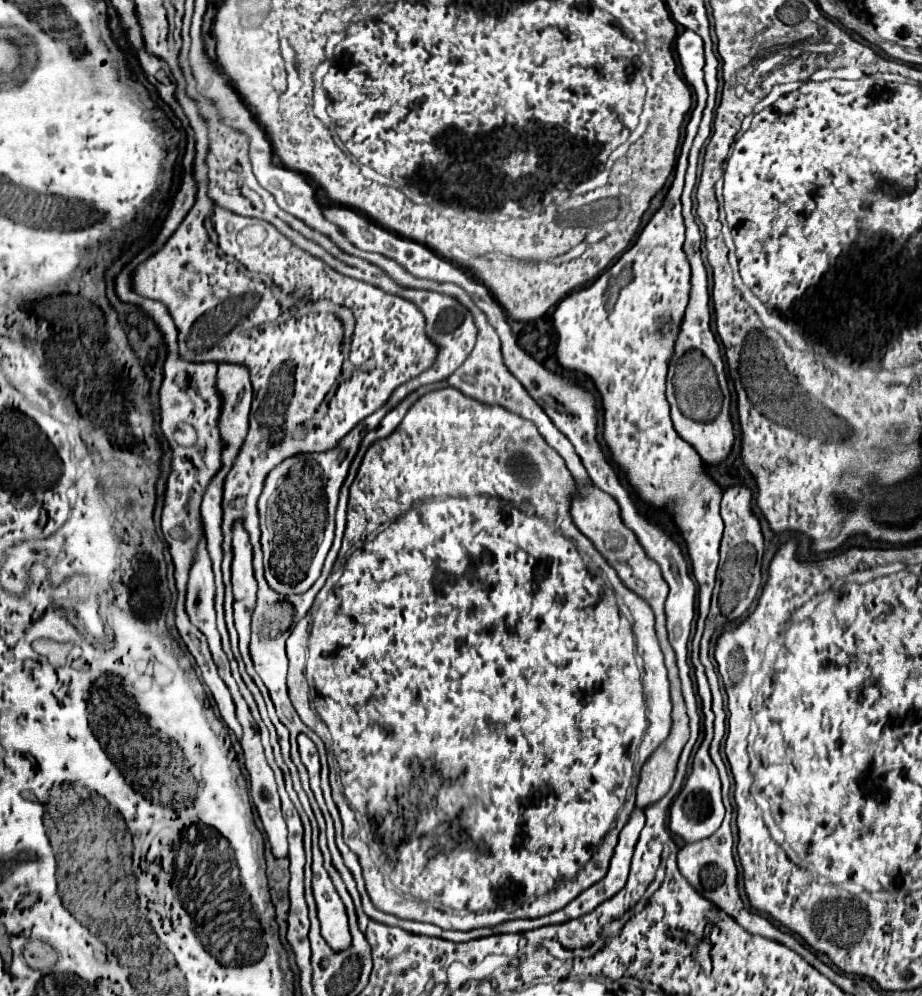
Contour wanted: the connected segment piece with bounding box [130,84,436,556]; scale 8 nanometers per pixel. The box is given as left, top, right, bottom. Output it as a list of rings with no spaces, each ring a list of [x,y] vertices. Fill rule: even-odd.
[[[186,84],[182,96],[184,98],[178,100],[178,104],[196,134],[193,168],[197,182],[196,202],[168,242],[136,266],[130,274],[130,288],[132,292],[162,302],[168,308],[174,326],[178,328],[178,354],[182,360],[216,364],[234,362],[244,364],[250,372],[254,388],[250,430],[234,460],[242,464],[238,464],[238,470],[232,468],[226,476],[226,490],[234,492],[234,504],[230,506],[234,506],[236,512],[232,518],[244,520],[254,556],[262,556],[256,502],[270,470],[294,456],[332,450],[342,436],[388,400],[392,388],[424,372],[424,368],[436,358],[436,346],[424,336],[424,316],[412,302],[380,292],[374,286],[352,280],[344,274],[336,274],[336,270],[322,260],[296,248],[268,222],[236,216],[212,206],[207,195],[206,124],[200,118],[194,100],[186,96]],[[208,214],[212,214],[218,246],[206,234],[204,220]],[[250,224],[264,226],[268,236],[260,246],[242,248],[236,242],[236,236]],[[326,302],[350,308],[356,318],[356,328],[350,338],[348,360],[352,368],[348,376],[340,376],[344,338],[342,322],[332,314],[306,312],[306,304]]]

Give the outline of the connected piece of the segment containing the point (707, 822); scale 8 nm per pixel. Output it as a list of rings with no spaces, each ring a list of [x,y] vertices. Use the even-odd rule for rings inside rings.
[[[696,754],[692,762],[692,774],[682,786],[680,794],[670,806],[670,830],[684,838],[684,842],[698,842],[712,836],[724,820],[724,804],[720,792],[720,778],[710,754]]]

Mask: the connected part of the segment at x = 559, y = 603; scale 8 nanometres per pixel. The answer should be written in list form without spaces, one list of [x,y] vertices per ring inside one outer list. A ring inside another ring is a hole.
[[[440,388],[440,390],[434,390],[434,392],[428,392],[424,394],[422,398],[418,398],[410,410],[406,412],[404,420],[400,422],[400,426],[384,440],[376,440],[364,454],[362,458],[362,464],[360,464],[360,470],[350,486],[350,500],[348,500],[348,510],[346,510],[346,530],[344,530],[344,540],[342,540],[342,550],[338,552],[340,554],[340,560],[344,568],[344,574],[340,576],[340,580],[333,584],[331,577],[328,578],[320,592],[315,598],[311,609],[308,613],[311,613],[312,616],[312,634],[310,629],[310,620],[300,620],[300,624],[296,624],[296,628],[292,630],[290,638],[286,640],[286,652],[288,652],[288,660],[290,660],[290,668],[288,668],[288,690],[290,690],[290,700],[292,700],[292,706],[294,710],[298,712],[300,720],[310,728],[314,730],[322,742],[326,744],[326,748],[330,750],[332,746],[332,752],[334,752],[334,758],[340,766],[340,782],[342,784],[330,784],[332,786],[332,796],[334,796],[334,802],[340,810],[340,816],[342,816],[342,824],[344,824],[344,842],[346,846],[356,852],[358,860],[360,860],[360,866],[362,866],[362,874],[364,874],[364,882],[366,882],[366,890],[368,890],[368,896],[372,900],[372,904],[380,910],[380,912],[386,912],[386,914],[394,914],[398,918],[404,918],[404,920],[416,920],[416,922],[430,922],[430,924],[436,924],[440,926],[442,930],[474,930],[474,928],[484,928],[484,926],[498,926],[502,922],[508,922],[508,920],[516,920],[516,918],[538,918],[542,914],[550,914],[550,912],[556,912],[560,908],[564,908],[568,902],[572,902],[580,892],[584,892],[586,888],[590,888],[592,884],[596,884],[598,880],[602,880],[608,872],[608,862],[614,854],[614,846],[618,842],[618,834],[620,834],[620,828],[626,824],[630,812],[634,810],[634,806],[626,806],[626,812],[620,810],[624,804],[634,804],[635,803],[624,803],[624,800],[632,799],[636,801],[636,789],[639,781],[639,774],[644,763],[639,762],[639,746],[645,736],[652,736],[652,752],[654,748],[658,748],[670,734],[670,726],[672,726],[672,718],[670,718],[670,712],[672,712],[672,703],[670,692],[668,692],[668,678],[666,678],[666,668],[664,668],[664,660],[662,660],[662,652],[660,652],[660,646],[658,646],[658,640],[656,640],[656,632],[652,632],[652,626],[654,626],[654,614],[652,614],[652,608],[638,596],[634,594],[632,590],[628,590],[622,580],[618,578],[616,570],[604,560],[604,556],[594,548],[594,544],[574,526],[570,514],[568,514],[568,506],[570,506],[570,492],[574,492],[574,480],[564,464],[564,460],[556,454],[554,448],[550,448],[546,444],[546,440],[542,438],[542,434],[538,432],[538,428],[510,412],[508,408],[504,406],[498,406],[498,404],[482,404],[474,398],[468,398],[464,396],[460,390],[456,388]],[[586,557],[588,560],[591,559],[593,566],[598,567],[598,570],[602,570],[606,574],[605,580],[603,574],[599,576],[594,576],[590,566],[586,564],[586,560],[582,558]],[[632,624],[648,624],[648,636],[652,636],[652,652],[638,652],[638,644],[636,644],[636,634],[632,630]]]

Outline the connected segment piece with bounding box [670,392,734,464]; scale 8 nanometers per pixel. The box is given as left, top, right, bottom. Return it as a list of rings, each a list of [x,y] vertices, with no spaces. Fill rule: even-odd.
[[[726,392],[724,404],[718,416],[710,424],[702,424],[682,416],[682,412],[676,406],[676,400],[670,400],[670,416],[672,416],[672,426],[676,434],[684,442],[688,442],[700,454],[700,458],[706,460],[708,464],[718,464],[726,460],[732,450],[734,432],[732,432],[728,406],[730,406],[730,398]]]

